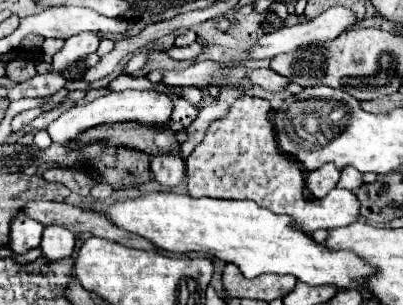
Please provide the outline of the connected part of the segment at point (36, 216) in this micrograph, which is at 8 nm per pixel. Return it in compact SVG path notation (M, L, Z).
M39 200L39 202L27 202L21 212L31 216L33 220L41 222L43 226L63 226L63 228L71 230L73 234L91 232L93 236L109 238L113 242L119 242L119 244L125 244L131 248L157 252L155 244L151 244L147 238L119 230L115 224L107 222L107 218L103 218L103 214L97 214L93 210L83 210L77 206L65 204L65 202Z

